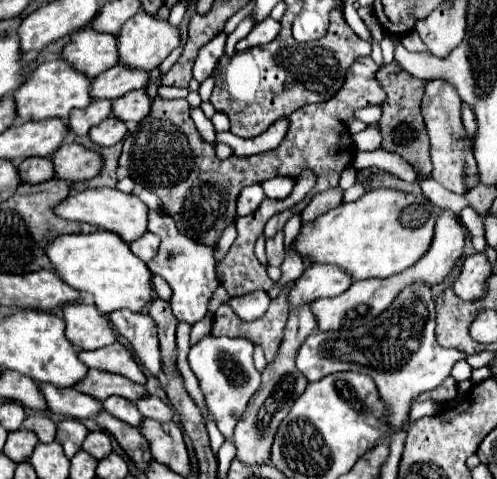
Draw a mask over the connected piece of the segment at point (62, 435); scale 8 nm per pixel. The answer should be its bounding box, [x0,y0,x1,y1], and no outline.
[56,419,88,459]

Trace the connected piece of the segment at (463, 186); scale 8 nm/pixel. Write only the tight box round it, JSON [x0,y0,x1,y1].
[422,79,480,195]

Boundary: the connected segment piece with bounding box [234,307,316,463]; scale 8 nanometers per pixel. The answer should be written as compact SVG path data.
M300 307L300 311L290 311L280 349L278 349L274 361L268 363L266 369L262 371L262 385L256 391L256 395L252 395L242 419L238 421L238 425L234 429L234 445L238 449L236 457L244 459L244 463L262 463L262 461L270 459L270 447L272 447L272 439L276 435L276 427L288 415L296 397L304 393L308 381L296 369L296 353L302 347L304 339L312 331L316 331L316 319L314 319L310 307Z

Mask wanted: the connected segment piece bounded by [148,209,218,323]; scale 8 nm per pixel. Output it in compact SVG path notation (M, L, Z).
M148 209L148 231L160 237L160 247L154 259L148 263L148 267L152 273L160 275L170 285L172 289L170 307L176 319L186 321L186 323L200 321L208 313L208 303L218 287L218 281L214 275L216 245L204 245L190 239L188 235L182 235L176 229L174 219L168 213L156 211L156 209Z

